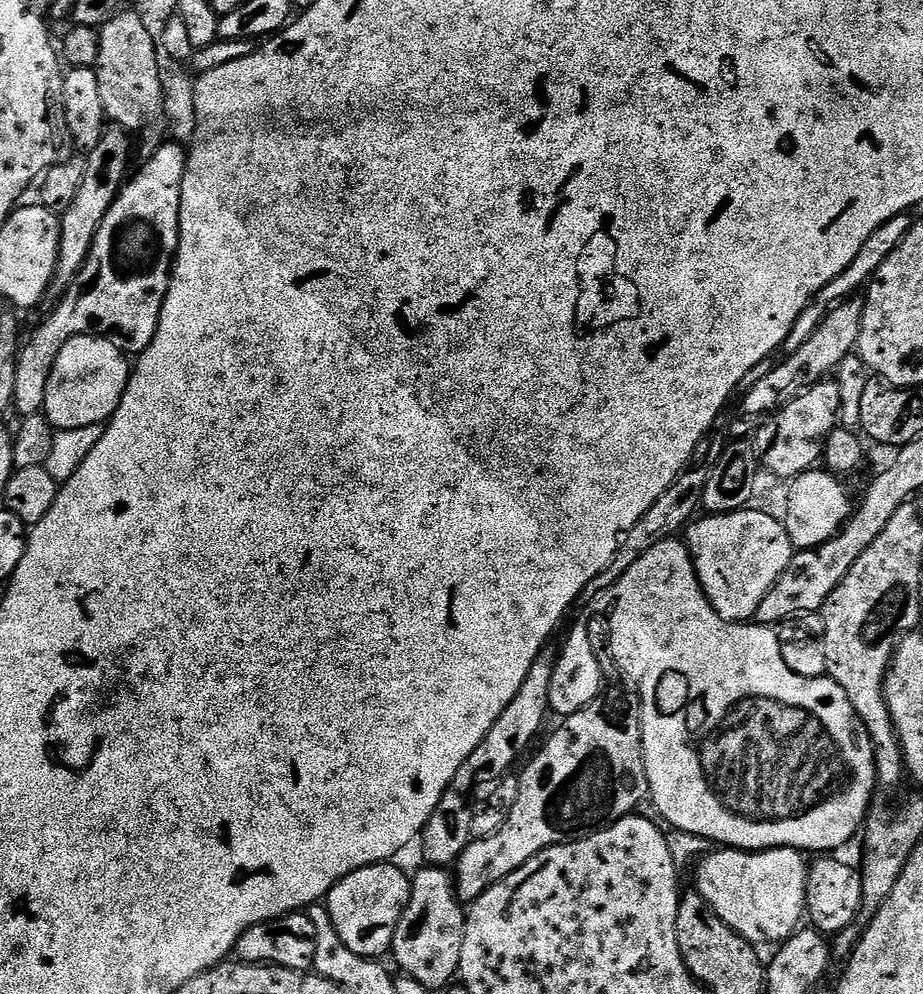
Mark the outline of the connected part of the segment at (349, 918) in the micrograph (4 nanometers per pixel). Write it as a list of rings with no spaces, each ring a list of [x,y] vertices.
[[[395,863],[371,864],[351,872],[328,892],[326,907],[342,942],[354,950],[354,954],[380,958],[391,953],[398,922],[408,905],[412,893],[409,873],[395,868]]]

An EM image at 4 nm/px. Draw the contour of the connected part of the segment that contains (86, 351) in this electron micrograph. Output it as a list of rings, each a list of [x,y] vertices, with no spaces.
[[[104,334],[75,336],[62,346],[46,386],[43,411],[53,429],[96,428],[112,419],[130,383],[130,360],[128,364],[119,347],[115,339]]]

